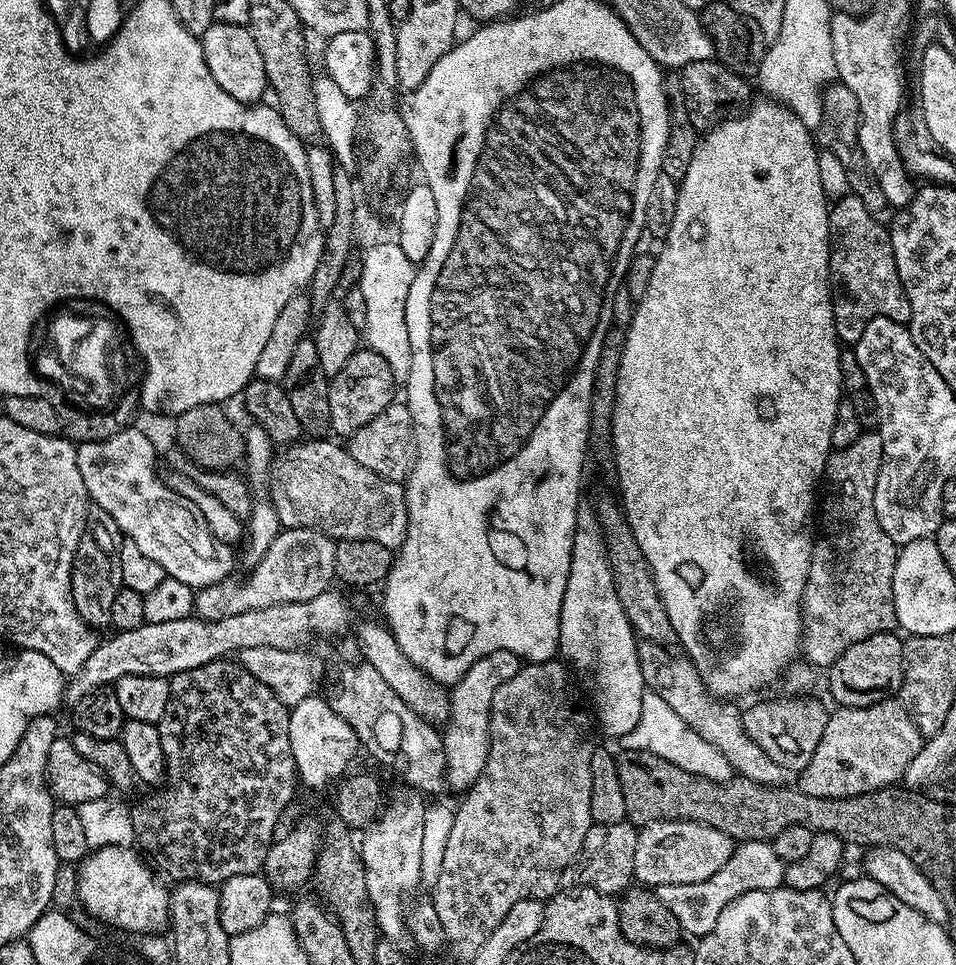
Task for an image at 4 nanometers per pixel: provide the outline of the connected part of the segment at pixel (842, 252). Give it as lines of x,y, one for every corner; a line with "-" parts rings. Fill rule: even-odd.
847,194
831,205
828,214
828,271
832,289
832,313
836,337
841,345
854,346
862,330
874,318
890,318
907,325
910,302
898,278
888,228
880,225
877,213
866,210
862,198

